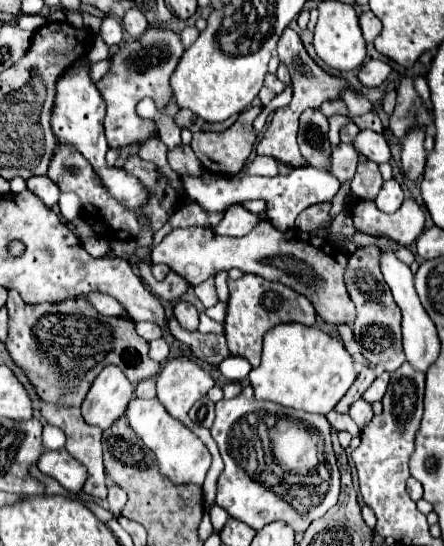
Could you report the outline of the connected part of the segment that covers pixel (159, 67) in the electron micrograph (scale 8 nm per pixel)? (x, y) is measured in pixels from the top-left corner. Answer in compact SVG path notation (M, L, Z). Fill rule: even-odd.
M149 26L141 34L141 38L121 44L117 54L111 56L111 66L107 74L97 82L97 90L101 92L107 106L103 126L105 126L105 136L110 148L141 146L141 142L147 142L149 138L153 138L157 126L153 120L145 120L137 114L137 104L147 96L153 98L159 110L169 104L173 96L169 78L175 72L183 52L185 48L177 32Z

